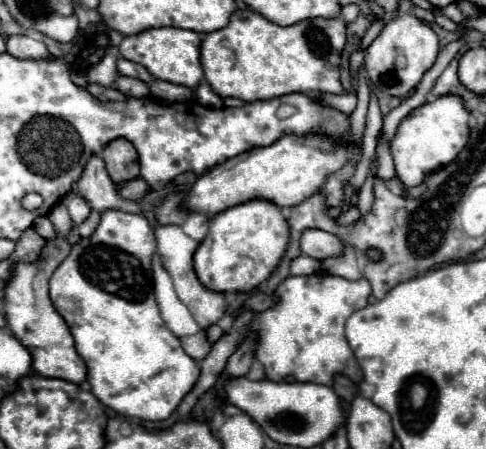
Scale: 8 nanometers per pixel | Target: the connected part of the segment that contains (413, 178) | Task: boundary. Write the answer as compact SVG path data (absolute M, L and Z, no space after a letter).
M442 95L414 109L410 115L402 119L390 147L396 165L396 175L406 187L420 185L428 173L438 171L442 165L454 161L454 157L468 143L468 135L470 135L468 117L470 113L466 111L464 99L460 95Z

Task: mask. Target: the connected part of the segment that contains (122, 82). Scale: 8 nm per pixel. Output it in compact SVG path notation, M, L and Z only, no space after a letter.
M120 75L116 79L116 87L126 97L148 97L148 93L150 93L150 87L144 81L138 81L134 77L122 77Z

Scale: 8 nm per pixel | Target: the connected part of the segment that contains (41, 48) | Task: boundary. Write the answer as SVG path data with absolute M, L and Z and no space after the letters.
M12 35L6 41L6 51L16 59L48 59L50 51L40 39L32 39L28 35Z

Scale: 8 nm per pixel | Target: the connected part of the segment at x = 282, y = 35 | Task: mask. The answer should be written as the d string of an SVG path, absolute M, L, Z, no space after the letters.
M238 9L224 29L202 37L200 63L204 79L220 97L260 101L288 93L344 93L340 85L340 51L344 43L346 23L340 19L316 17L280 27L252 9Z

